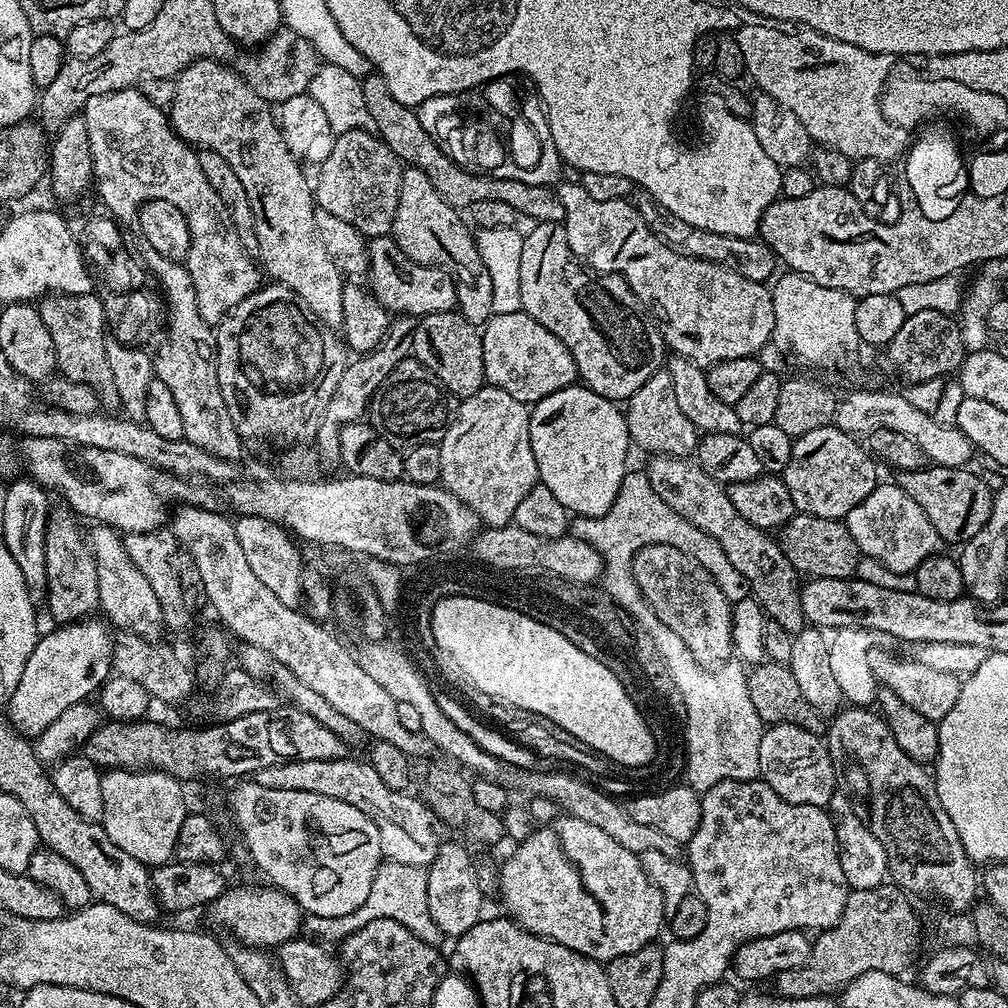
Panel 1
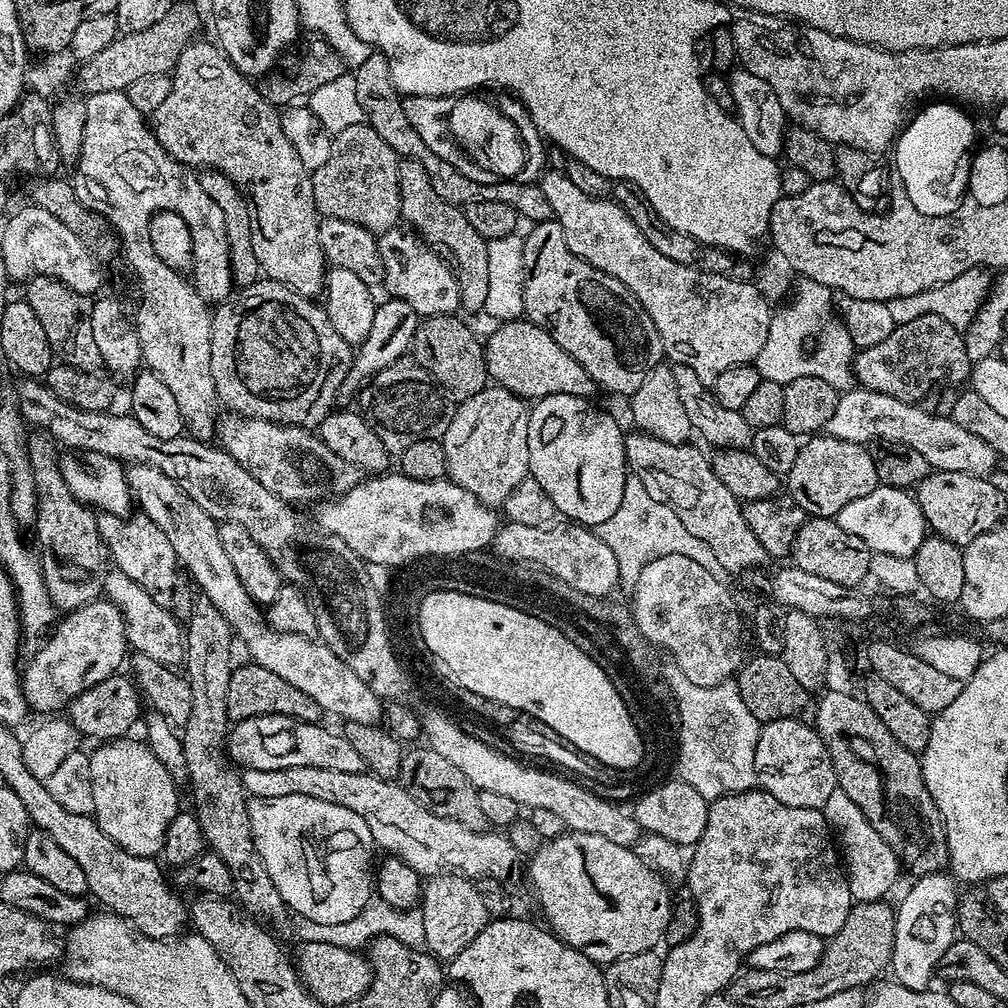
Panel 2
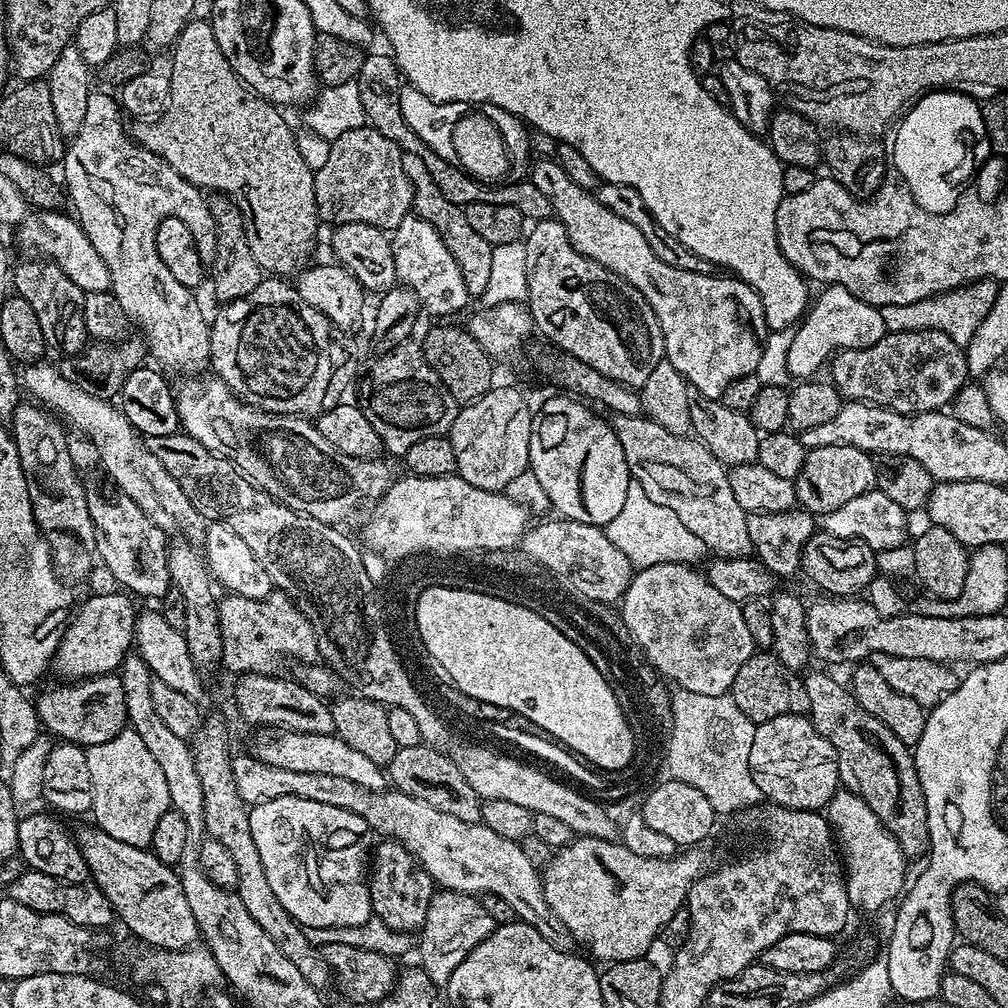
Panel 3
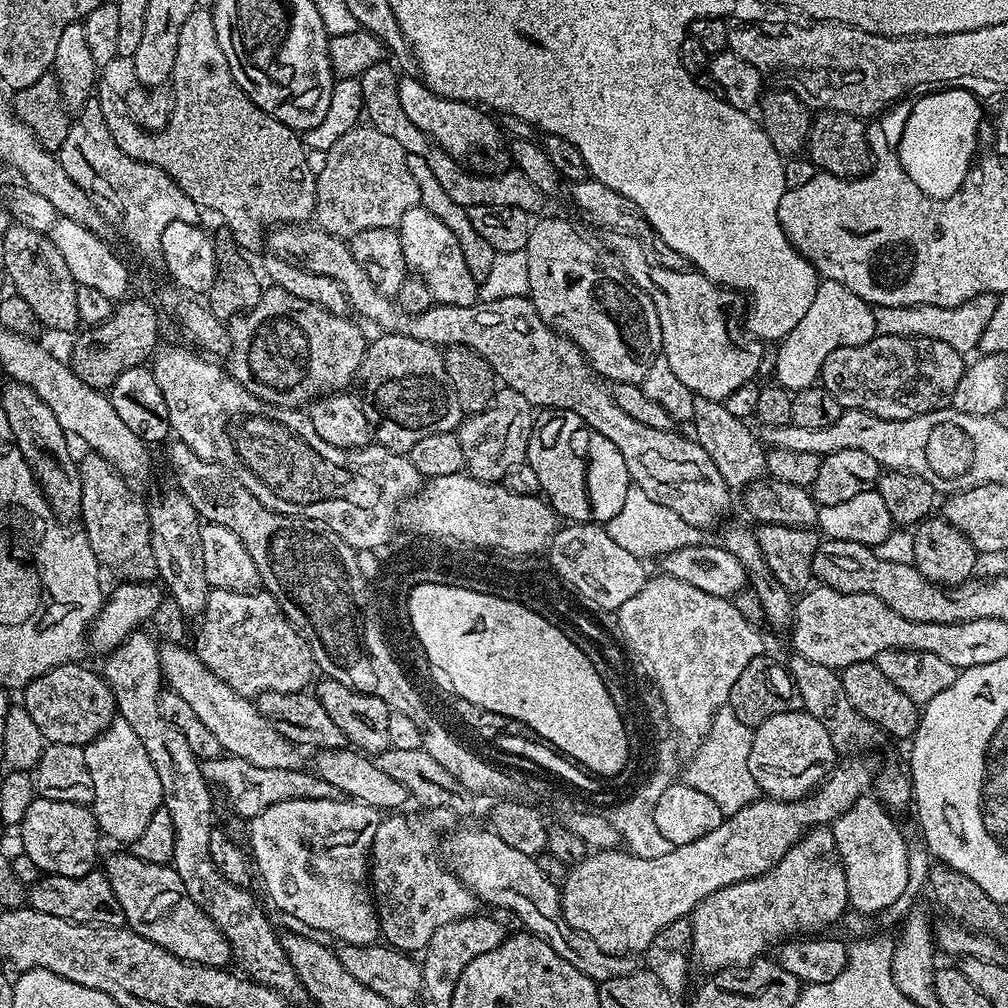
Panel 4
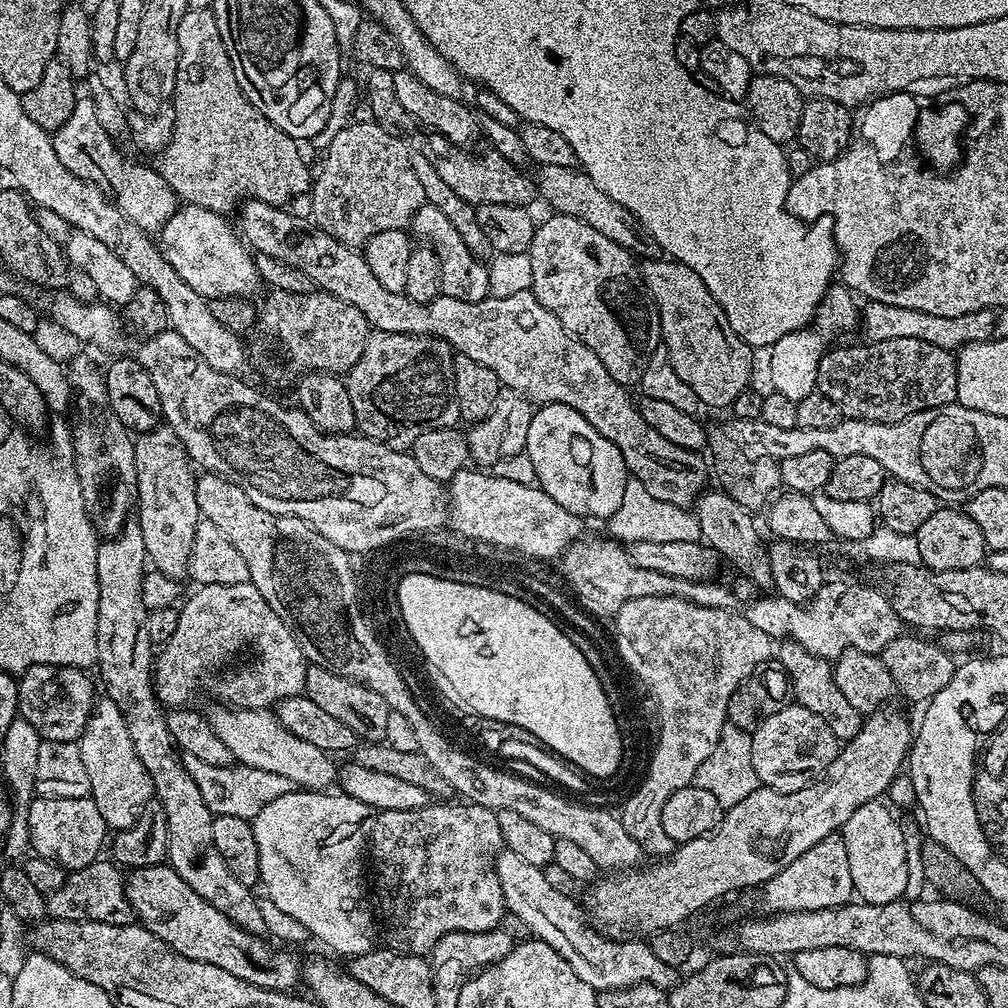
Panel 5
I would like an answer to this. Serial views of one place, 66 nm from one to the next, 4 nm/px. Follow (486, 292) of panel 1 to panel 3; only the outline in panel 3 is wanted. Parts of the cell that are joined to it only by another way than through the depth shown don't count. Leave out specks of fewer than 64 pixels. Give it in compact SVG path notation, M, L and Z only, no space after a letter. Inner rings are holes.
M406 152L403 155L402 167L413 188L411 211L426 222L430 222L430 226L434 226L434 230L440 232L446 250L450 250L450 254L454 254L454 262L458 262L458 270L462 270L462 278L466 278L466 290L469 297L483 297L490 278L490 258L494 245L486 242L486 238L479 236L470 227L470 222L466 219L461 205L450 202L450 198L446 198L442 194L442 190L438 190L430 170L426 170L426 165L422 162L422 158L418 158L418 154Z

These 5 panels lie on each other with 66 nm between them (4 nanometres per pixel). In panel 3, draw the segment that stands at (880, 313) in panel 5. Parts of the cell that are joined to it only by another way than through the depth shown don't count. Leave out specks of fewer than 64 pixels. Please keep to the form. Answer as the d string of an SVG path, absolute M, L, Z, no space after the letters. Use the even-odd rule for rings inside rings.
M980 279L952 291L941 292L936 296L922 299L920 302L906 303L904 306L884 306L880 308L880 313L889 332L937 329L946 334L956 345L964 348L974 336L974 331L977 330L979 323L986 318L987 311L993 306L1000 288L999 285L997 280Z

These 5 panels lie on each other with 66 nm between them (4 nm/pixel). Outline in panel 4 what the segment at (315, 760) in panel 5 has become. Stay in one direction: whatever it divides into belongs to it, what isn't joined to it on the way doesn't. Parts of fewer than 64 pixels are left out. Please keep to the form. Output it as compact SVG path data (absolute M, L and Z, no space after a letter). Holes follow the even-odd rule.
M164 642L159 645L160 675L171 691L177 692L189 704L190 710L206 725L206 730L218 738L221 749L227 755L246 758L254 766L266 766L266 770L286 770L301 767L301 749L291 744L276 727L256 709L249 697L239 696L226 682L214 675L196 656L195 651L183 643Z

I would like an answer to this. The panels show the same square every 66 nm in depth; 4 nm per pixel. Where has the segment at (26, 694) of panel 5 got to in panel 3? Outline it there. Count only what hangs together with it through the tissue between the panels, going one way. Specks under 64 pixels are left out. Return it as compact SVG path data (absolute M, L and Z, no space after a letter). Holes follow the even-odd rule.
M119 675L92 676L88 680L56 682L34 700L34 716L57 741L78 744L85 749L102 742L110 742L128 724L126 694Z

